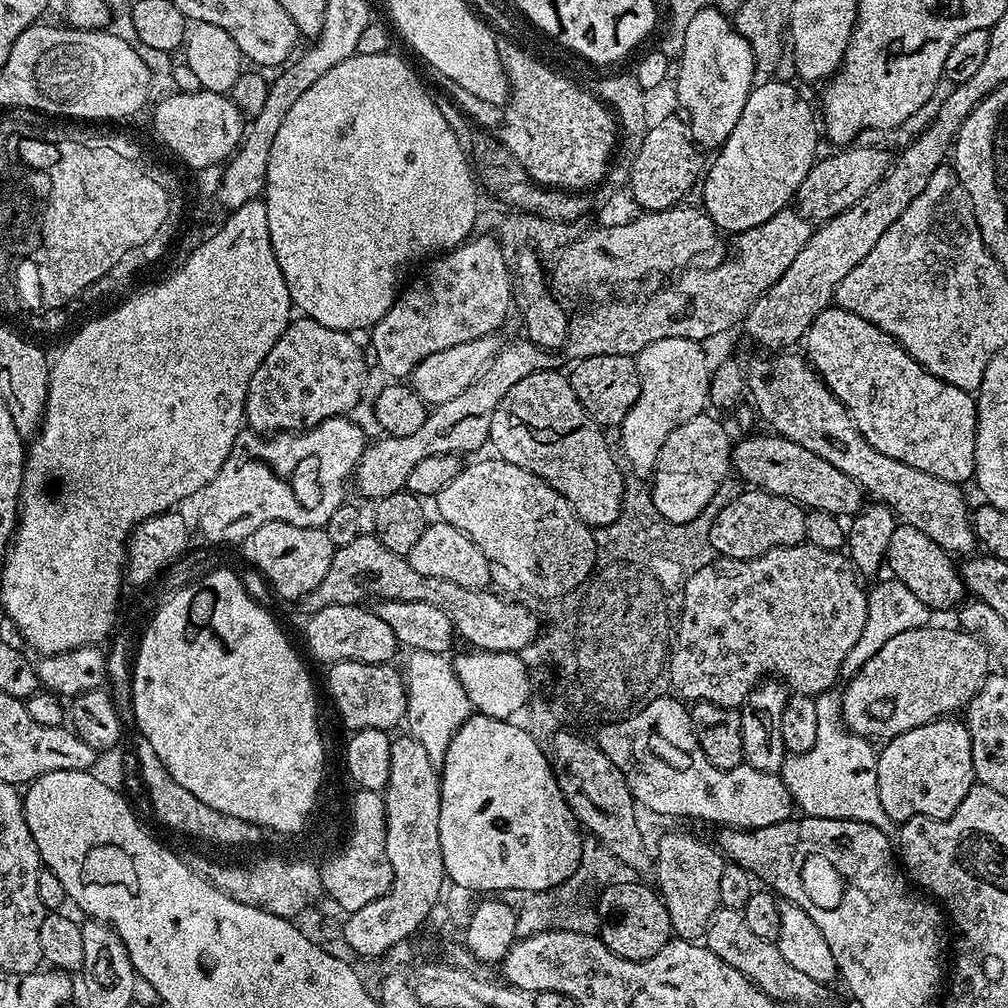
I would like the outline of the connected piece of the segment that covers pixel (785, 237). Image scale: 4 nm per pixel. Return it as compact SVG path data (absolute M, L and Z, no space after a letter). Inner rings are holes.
M785 210L774 214L762 226L754 226L750 230L739 233L735 237L737 252L729 260L716 264L713 268L696 268L689 266L675 277L673 284L665 286L661 292L652 296L649 304L604 304L585 316L573 315L568 322L568 337L562 349L563 355L569 356L569 361L585 360L591 356L602 354L614 354L615 356L635 357L650 342L658 342L662 338L686 338L697 342L705 342L711 336L720 336L728 332L732 327L739 325L747 316L749 310L790 270L790 262L798 258L798 250L806 246L808 239L812 237L814 228L796 210Z

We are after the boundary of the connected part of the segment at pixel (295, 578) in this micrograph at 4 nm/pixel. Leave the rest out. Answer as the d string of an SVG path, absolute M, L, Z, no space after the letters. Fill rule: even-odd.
M266 522L266 526L258 526L254 534L246 541L248 556L256 563L256 568L272 583L272 588L284 600L299 602L303 600L322 578L326 578L326 570L330 570L330 562L334 558L336 548L323 528L307 528L306 526L290 526L286 522Z

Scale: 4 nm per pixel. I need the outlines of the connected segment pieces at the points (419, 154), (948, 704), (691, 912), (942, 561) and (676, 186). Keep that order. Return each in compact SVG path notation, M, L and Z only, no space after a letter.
M391 51L354 55L346 58L346 62L338 62L338 66L326 70L326 74L322 74L322 78L318 78L318 82L314 82L314 86L310 86L310 90L306 90L306 94L302 94L294 106L290 106L290 114L286 114L282 126L278 126L276 141L274 146L270 146L270 162L266 166L262 199L266 206L266 223L270 226L270 246L274 246L274 258L278 258L278 266L282 270L282 278L286 278L286 290L292 303L314 322L322 322L322 326L349 334L355 333L355 328L371 329L383 318L386 310L390 310L401 287L400 279L408 272L408 264L419 265L437 254L452 251L469 239L473 235L472 227L478 213L478 185L472 179L462 146L458 146L453 131L442 118L437 101L432 100L431 94L424 89L415 70L402 57L392 55Z
M925 626L915 628L914 630L902 630L902 634L894 634L894 638L890 638L890 642L886 642L886 646L882 646L882 650L878 650L878 654L874 654L874 658L870 658L863 667L861 667L853 676L852 681L848 684L848 689L844 692L844 701L840 704L839 715L844 721L845 728L850 732L856 733L858 736L865 738L873 738L872 736L884 736L883 738L891 738L902 734L906 730L914 730L923 724L929 724L932 720L938 720L947 717L955 708L963 709L974 698L974 694L983 686L985 680L990 675L988 669L988 660L990 661L990 653L984 641L979 635L961 630L959 627L953 628L932 628L933 626Z
M668 832L654 852L656 864L655 887L670 914L672 931L679 939L699 941L710 926L712 915L722 906L718 886L722 883L722 870L726 860L717 845L703 844L688 832Z
M900 522L897 523L894 534L890 538L886 568L887 571L892 571L889 573L895 579L903 582L906 590L910 590L918 598L922 598L922 602L928 609L952 607L955 609L965 599L963 596L966 596L966 589L961 569L958 567L957 561L952 560L955 559L942 546L938 546L938 542L934 542L934 538L926 538L926 534L922 534L922 530Z
M668 116L649 127L642 147L634 160L630 172L628 192L643 211L660 211L675 207L701 177L704 170L701 151L690 135L687 121Z

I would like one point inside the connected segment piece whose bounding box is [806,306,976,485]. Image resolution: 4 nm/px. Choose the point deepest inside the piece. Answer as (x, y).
(905, 412)

